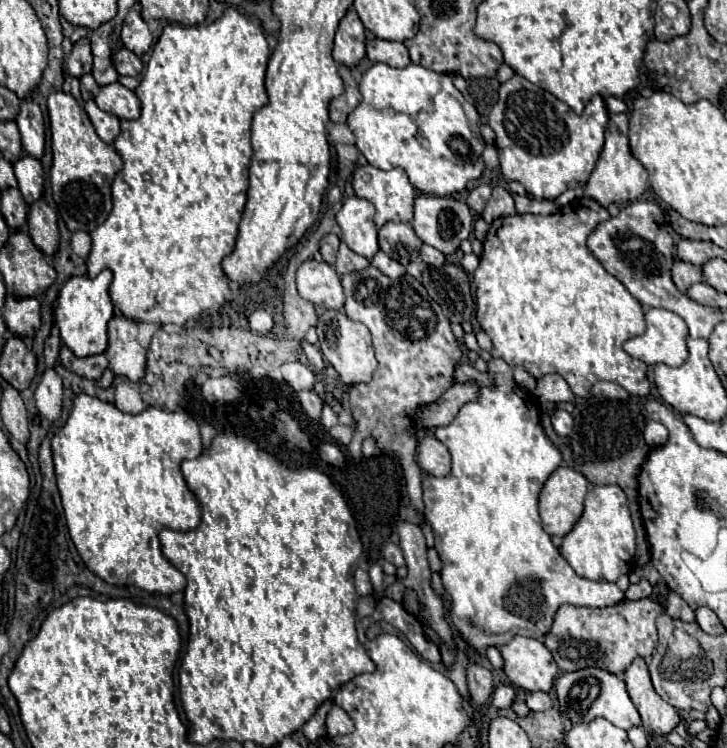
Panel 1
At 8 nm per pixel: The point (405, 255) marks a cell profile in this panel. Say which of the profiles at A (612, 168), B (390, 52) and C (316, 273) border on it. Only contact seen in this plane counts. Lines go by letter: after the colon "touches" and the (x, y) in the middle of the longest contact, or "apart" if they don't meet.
A: apart
B: apart
C: apart

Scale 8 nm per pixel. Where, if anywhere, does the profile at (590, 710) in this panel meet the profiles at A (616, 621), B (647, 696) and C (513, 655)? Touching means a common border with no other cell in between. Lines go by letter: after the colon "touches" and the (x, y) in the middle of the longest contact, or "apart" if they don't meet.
A: touches (593, 667)
B: touches (632, 701)
C: touches (554, 682)

